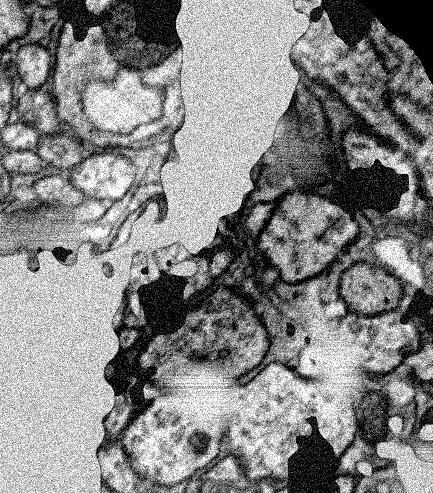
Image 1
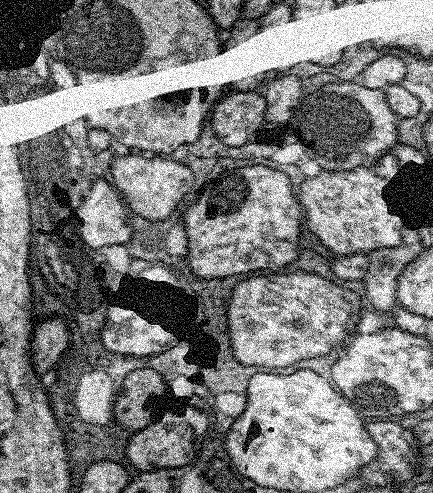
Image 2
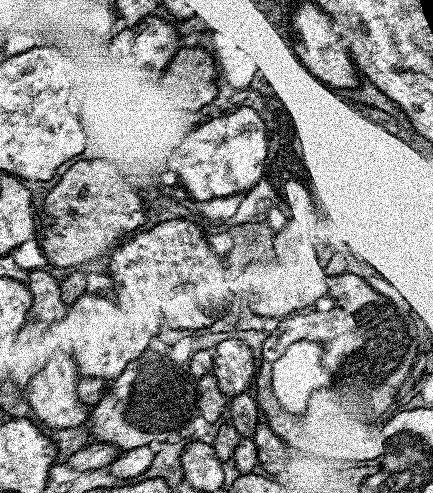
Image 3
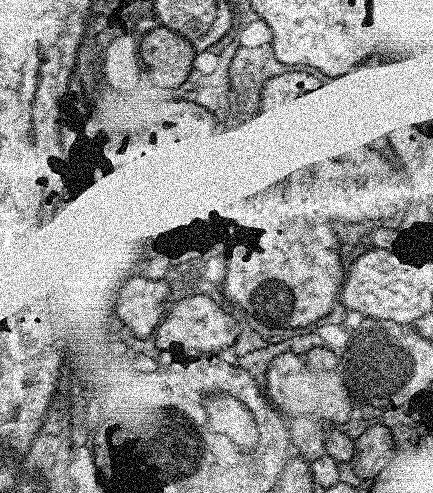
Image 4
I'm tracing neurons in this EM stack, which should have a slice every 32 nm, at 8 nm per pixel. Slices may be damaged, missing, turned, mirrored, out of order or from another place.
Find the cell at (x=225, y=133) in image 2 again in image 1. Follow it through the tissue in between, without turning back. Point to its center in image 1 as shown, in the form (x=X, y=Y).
(x=105, y=177)

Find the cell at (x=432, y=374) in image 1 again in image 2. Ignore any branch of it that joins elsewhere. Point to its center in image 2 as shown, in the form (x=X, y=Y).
(x=154, y=489)

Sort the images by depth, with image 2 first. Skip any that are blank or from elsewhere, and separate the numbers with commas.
2, 4, 3, 1

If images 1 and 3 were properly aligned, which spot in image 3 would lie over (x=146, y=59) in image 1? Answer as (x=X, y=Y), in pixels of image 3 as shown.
(x=350, y=368)

